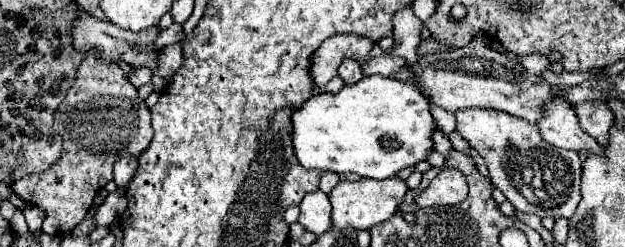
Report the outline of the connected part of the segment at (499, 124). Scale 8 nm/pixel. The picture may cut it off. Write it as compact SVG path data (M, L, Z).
M459 110L455 118L459 134L485 158L493 186L499 188L519 212L535 214L539 218L573 216L581 200L581 160L577 152L563 150L547 142L529 146L529 132L537 132L537 126L499 110Z

